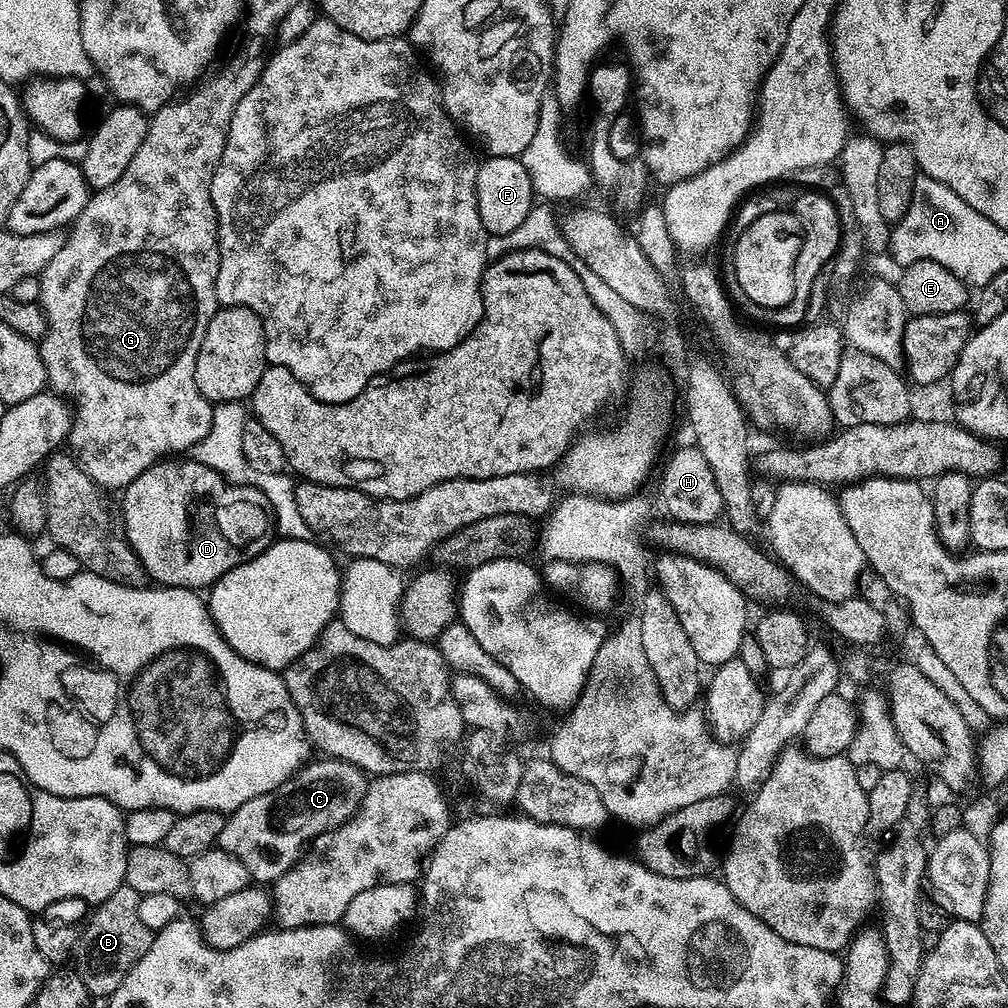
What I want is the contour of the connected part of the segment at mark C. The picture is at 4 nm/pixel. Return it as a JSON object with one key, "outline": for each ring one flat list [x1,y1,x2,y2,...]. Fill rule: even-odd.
{"outline":[[320,758,317,764,309,762,270,794,258,794,258,798,235,808,225,819,218,846,234,854,257,885,271,885,299,862,309,845,356,815,369,783,361,768,345,760]]}

